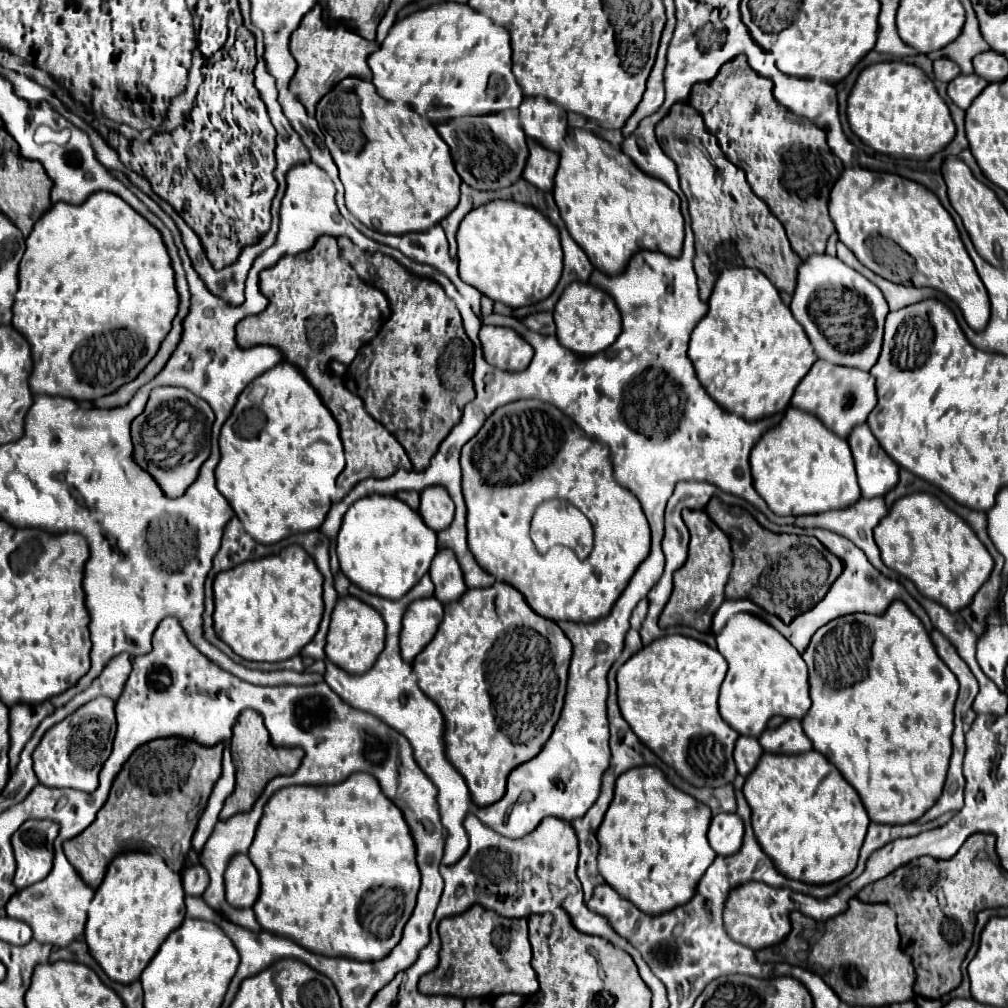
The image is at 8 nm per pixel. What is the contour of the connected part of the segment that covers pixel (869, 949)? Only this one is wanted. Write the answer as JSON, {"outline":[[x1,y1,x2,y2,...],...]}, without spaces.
{"outline":[[857,897,849,901,849,909,829,921,813,921,811,917,793,911,791,915,791,933,785,937,783,943,773,947,765,947,755,951,755,957,761,963,781,963,787,961,791,965,801,965,805,969,815,971,825,979,825,983,837,993,837,997,849,1005,863,1005,863,1007,881,1007,891,1005,897,1001,905,1001,913,997,913,983,915,983,915,969,911,959,901,951,899,943,901,937,895,925,895,911,885,903,861,903]]}

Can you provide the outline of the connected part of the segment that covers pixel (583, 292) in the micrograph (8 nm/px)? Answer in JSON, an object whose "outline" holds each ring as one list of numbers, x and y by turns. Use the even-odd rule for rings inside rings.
{"outline":[[573,281,565,287,555,305,555,325,557,325,557,339,563,347,579,355,595,355,607,349,617,339,621,331,621,317,613,297,607,295,607,291,591,283]]}

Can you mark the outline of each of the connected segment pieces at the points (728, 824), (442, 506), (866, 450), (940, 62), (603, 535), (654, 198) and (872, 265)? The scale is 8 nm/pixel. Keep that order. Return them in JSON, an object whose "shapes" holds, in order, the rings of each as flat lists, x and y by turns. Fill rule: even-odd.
{"shapes":[[[735,813,715,815,709,827,709,843,717,855,733,855,743,843,743,821]],[[433,485,433,487,427,487,421,491,419,513,423,515,423,519,429,527,433,527,435,531,443,531,453,521,455,505,453,505,453,499,449,497,449,493,445,491,445,487]],[[867,423,855,427,847,441,855,459,861,497,883,497,887,491,891,491,899,481,899,465,881,449]],[[947,57,933,61,933,67,935,67,935,77,937,77,939,81,945,81,945,83,949,83,949,81,953,81,957,75,961,75,961,69,957,67,957,63,953,63,953,61,947,59]],[[519,399,495,409,479,433,463,445,463,497,467,503,467,543,477,563,499,581,519,589,527,603,543,617,553,621,597,621,607,617,615,601,625,591,637,567,651,551,651,531,639,499,613,477,609,449,589,435,555,405,537,399],[545,499,567,499,585,513,595,529,595,547,585,561,579,561,571,549,553,549,541,555,531,537,531,517]],[[569,129,561,143,561,163,555,175,553,187,555,203,561,217,577,241,577,245,589,255,591,263,607,275,617,275,625,269,625,263,641,251,661,251,669,257,681,255,685,237,685,219,681,215,681,199,663,181,643,173,621,149,615,149,609,141,597,137,587,129]],[[849,167,841,173,831,191,829,215,837,227,839,239,865,267,899,285,943,291,961,307,973,331,985,329,989,321,985,285,965,251,953,217,925,185,895,173]]]}

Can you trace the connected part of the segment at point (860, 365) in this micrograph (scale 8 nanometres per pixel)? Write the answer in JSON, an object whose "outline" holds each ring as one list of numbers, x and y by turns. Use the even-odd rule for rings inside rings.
{"outline":[[823,253,811,255,801,263,791,311,805,329,819,359,863,371,869,371,877,363,889,305,881,289,841,259]]}

